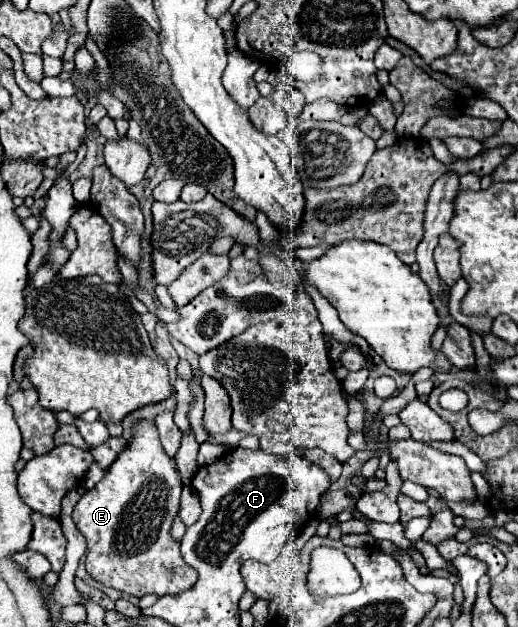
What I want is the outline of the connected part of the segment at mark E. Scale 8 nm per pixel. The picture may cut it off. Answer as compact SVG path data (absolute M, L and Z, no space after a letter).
M138 420L132 426L132 438L126 448L118 454L118 458L106 470L106 476L86 492L80 502L74 506L72 520L78 530L84 534L88 544L86 554L86 570L92 578L122 590L126 594L142 598L144 594L180 594L196 584L196 568L184 564L180 554L180 544L170 538L170 526L178 514L178 502L182 492L182 478L176 468L176 460L170 458L162 444L158 428L152 420Z

